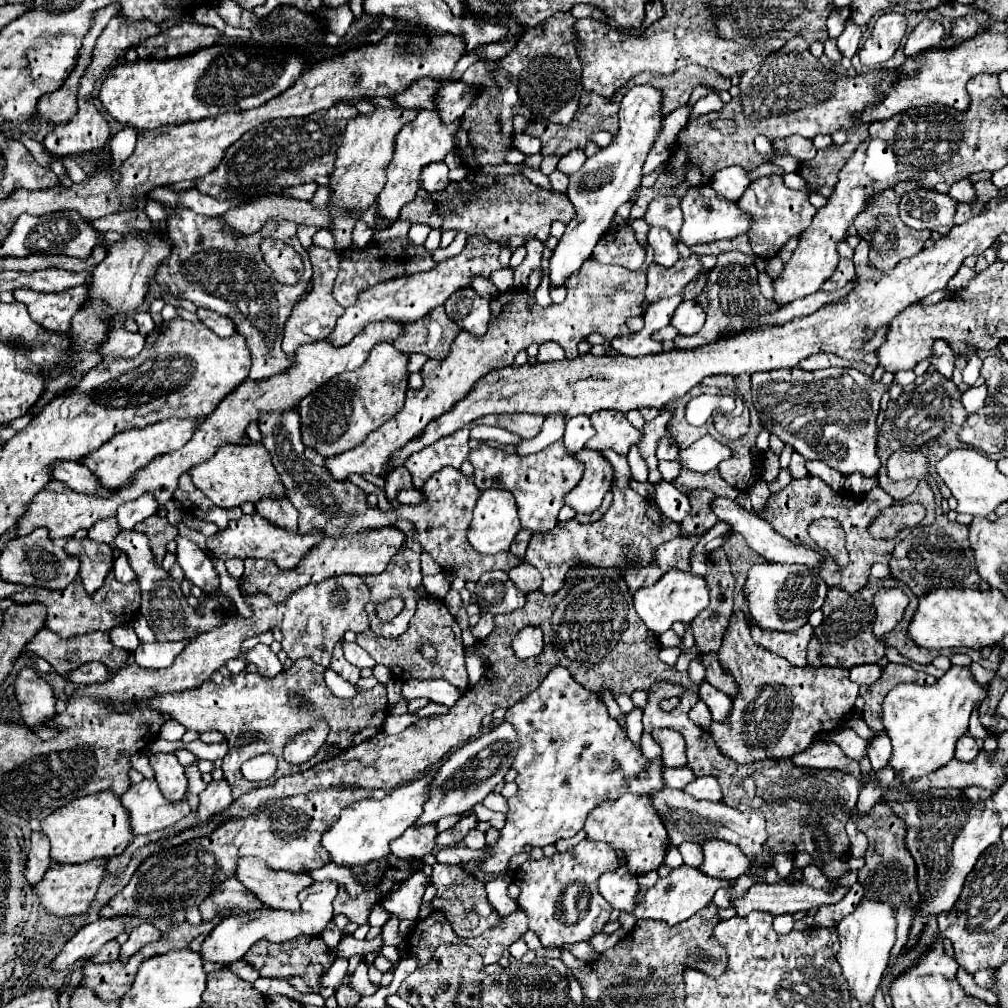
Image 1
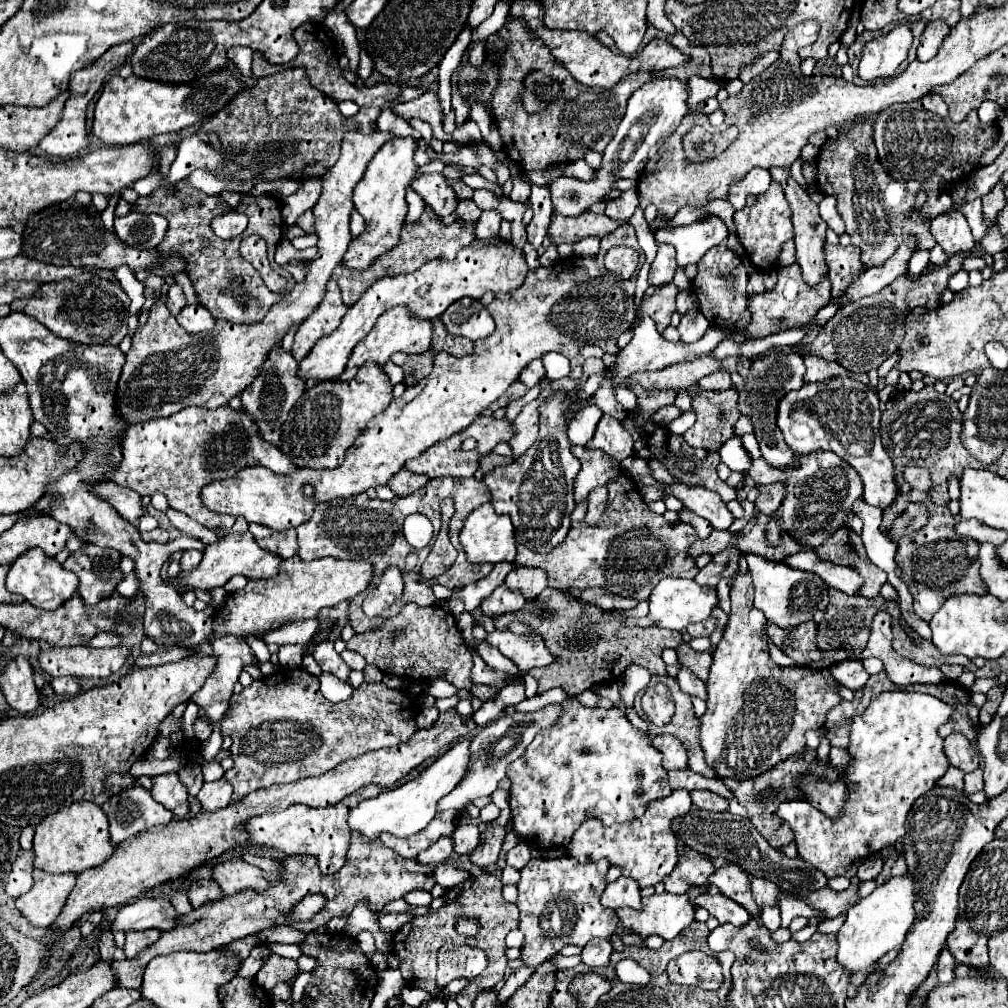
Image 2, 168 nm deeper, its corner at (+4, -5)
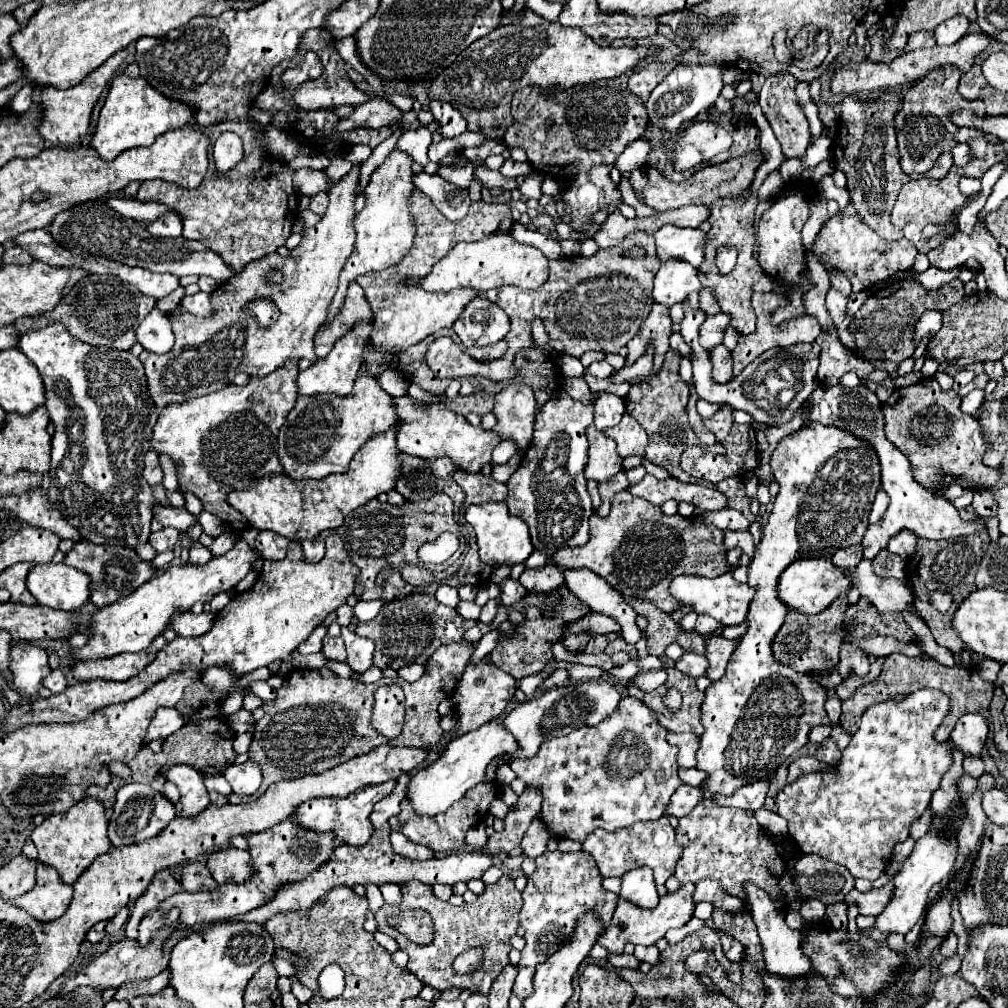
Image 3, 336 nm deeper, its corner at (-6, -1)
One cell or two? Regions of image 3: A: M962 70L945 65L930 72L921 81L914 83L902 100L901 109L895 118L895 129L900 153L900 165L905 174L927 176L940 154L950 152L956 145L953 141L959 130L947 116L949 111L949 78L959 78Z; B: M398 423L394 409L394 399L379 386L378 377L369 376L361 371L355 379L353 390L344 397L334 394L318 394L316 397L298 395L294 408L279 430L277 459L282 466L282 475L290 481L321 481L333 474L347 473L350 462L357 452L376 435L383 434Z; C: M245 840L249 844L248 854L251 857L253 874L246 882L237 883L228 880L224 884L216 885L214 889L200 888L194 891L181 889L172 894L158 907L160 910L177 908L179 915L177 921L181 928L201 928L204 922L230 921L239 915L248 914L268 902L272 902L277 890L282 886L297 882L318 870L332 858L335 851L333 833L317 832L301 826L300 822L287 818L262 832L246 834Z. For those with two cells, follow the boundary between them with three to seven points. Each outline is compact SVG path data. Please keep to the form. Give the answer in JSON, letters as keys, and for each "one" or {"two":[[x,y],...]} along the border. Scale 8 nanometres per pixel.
{"A":"one","B":"one","C":"one"}

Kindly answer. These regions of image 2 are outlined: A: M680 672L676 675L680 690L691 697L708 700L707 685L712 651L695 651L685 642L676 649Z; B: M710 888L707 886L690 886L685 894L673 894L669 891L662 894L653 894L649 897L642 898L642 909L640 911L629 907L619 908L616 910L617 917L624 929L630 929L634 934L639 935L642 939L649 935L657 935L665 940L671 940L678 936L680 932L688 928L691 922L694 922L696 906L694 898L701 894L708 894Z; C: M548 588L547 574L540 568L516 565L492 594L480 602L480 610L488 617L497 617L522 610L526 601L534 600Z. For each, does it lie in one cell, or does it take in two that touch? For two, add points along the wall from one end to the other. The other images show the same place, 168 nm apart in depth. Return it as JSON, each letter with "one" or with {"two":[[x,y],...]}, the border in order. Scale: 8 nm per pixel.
{"A":{"two":[[681,667],[684,666],[689,669],[705,683]]},"B":"one","C":{"two":[[504,582],[510,589],[518,591],[526,600]]}}

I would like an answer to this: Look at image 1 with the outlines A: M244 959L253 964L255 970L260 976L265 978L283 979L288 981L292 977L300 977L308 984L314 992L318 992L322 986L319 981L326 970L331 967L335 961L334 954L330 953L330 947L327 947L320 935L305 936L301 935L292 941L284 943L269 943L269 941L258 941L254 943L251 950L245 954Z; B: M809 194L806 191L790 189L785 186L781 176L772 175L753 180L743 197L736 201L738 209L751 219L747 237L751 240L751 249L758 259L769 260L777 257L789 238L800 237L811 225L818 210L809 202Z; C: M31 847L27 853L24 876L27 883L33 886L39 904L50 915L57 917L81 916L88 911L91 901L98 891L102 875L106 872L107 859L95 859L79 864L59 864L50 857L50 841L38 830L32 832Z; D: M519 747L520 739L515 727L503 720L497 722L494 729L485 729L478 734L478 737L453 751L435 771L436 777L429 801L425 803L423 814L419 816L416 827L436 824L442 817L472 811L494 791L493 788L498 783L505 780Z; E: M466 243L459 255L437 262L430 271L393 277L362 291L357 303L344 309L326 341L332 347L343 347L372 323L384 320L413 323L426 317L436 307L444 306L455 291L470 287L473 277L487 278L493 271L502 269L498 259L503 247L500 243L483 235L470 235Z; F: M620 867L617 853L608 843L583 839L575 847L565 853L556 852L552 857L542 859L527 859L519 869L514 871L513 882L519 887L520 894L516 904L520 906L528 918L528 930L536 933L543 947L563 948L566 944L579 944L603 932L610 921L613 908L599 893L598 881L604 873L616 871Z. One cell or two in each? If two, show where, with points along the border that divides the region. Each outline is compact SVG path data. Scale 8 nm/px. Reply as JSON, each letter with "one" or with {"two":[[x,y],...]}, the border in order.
{"A":"one","B":"one","C":{"two":[[51,861],[44,874],[33,886]]},"D":"one","E":"one","F":"one"}

